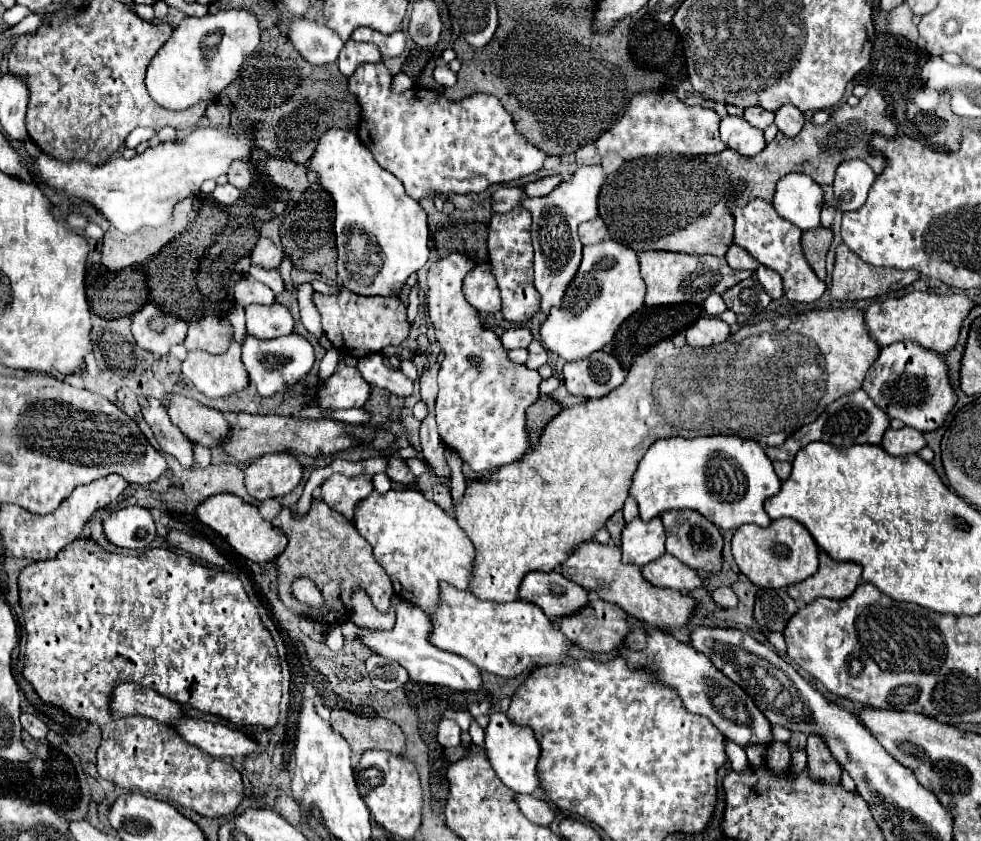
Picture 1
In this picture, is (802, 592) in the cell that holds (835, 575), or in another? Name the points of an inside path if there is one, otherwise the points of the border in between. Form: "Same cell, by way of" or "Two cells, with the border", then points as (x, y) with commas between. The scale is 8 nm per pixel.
Same cell, by way of (824, 577), (817, 591)

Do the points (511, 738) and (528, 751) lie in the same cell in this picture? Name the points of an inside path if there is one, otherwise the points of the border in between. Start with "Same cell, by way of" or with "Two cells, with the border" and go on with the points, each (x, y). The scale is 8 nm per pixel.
Same cell, by way of (520, 747)

